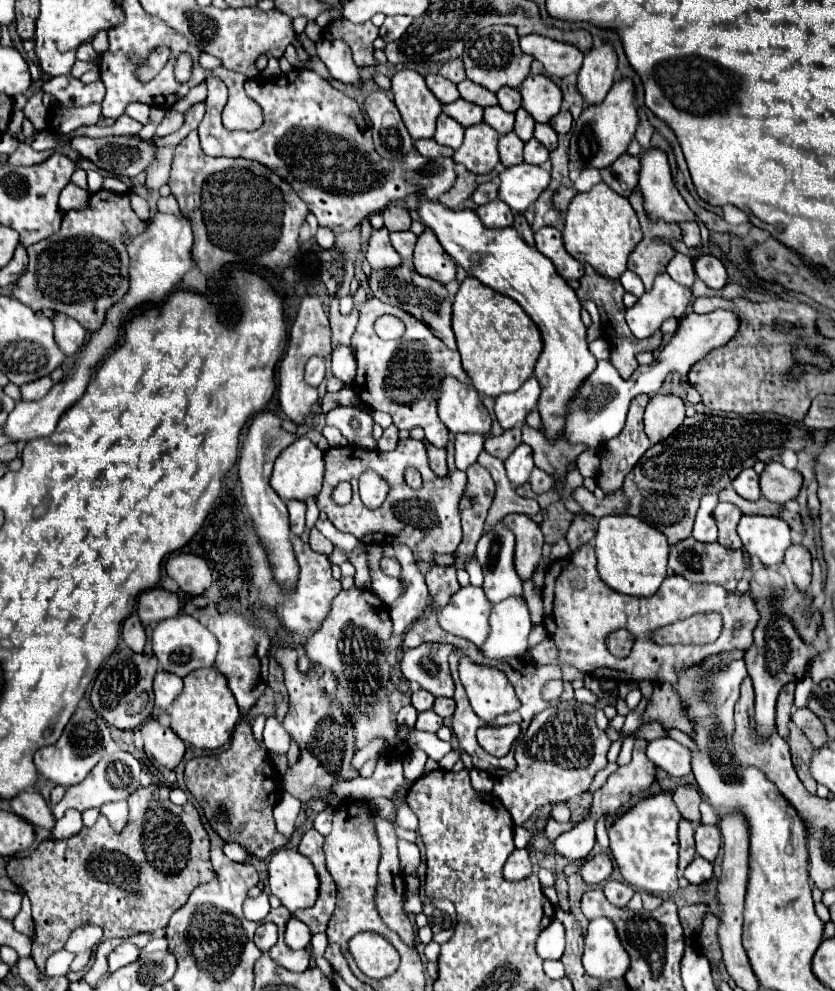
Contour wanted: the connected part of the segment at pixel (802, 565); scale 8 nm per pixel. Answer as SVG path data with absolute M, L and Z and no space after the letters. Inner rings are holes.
M792 543L786 549L784 563L790 571L794 585L800 587L802 591L806 591L810 585L810 577L812 577L812 555L810 555L810 551L800 543Z

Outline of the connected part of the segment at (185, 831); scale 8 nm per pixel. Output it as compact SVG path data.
M148 785L138 787L128 797L128 807L128 823L120 835L114 833L106 817L100 815L92 827L82 827L80 833L68 839L44 841L30 855L10 859L8 875L24 887L32 901L32 959L36 961L40 973L44 973L46 959L64 949L68 935L76 927L100 925L104 929L104 939L128 939L136 933L154 933L156 929L168 925L172 913L188 901L188 895L198 885L204 885L216 877L208 855L208 833L204 831L200 815L192 803L182 807L174 805L170 799L160 795L158 785Z

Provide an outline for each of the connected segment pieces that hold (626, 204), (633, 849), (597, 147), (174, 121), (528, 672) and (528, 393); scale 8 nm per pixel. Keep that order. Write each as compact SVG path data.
M606 183L594 185L586 193L576 193L564 217L564 247L580 263L590 263L600 275L618 279L626 271L626 259L642 239L636 211L626 197L620 197Z
M670 793L644 799L624 813L610 829L610 851L628 881L636 891L644 889L652 895L672 895L678 891L678 821L682 815L676 811Z
M630 77L618 79L612 89L608 91L606 99L596 105L588 105L572 129L570 139L570 161L576 169L586 167L608 167L612 165L622 153L626 153L634 131L638 127L638 111L634 107L634 83Z
M168 113L166 115L160 125L156 129L156 135L158 137L165 137L176 132L181 126L182 121L184 121L184 117L182 115L178 115L178 113Z
M522 657L498 659L498 667L508 675L508 679L514 681L516 695L522 701L522 707L514 713L499 715L493 720L493 726L520 723L521 734L525 734L534 715L550 707L540 697L544 683L550 679L562 679L562 671L556 665L538 665L536 661L528 661Z
M532 375L520 389L516 389L512 393L502 393L496 399L494 413L500 421L500 425L504 429L510 429L514 425L524 423L526 415L532 409L536 409L538 399L540 399L540 385L538 385L536 377Z

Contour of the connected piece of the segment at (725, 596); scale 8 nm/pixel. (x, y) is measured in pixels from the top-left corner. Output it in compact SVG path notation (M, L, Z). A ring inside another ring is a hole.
M582 545L566 559L550 563L544 579L544 627L550 637L560 647L560 659L564 663L576 665L582 673L592 677L614 677L616 681L652 681L652 683L676 683L680 671L686 667L698 665L700 659L720 653L720 651L748 651L754 643L752 631L760 621L760 611L756 599L746 593L726 591L720 585L712 583L692 583L682 575L668 575L660 585L658 593L648 599L628 597L598 579L596 555L590 545ZM698 613L720 613L722 615L722 633L714 643L708 645L658 645L652 635L656 629L672 625L674 621L688 619ZM614 629L628 629L634 635L634 647L628 657L614 657L606 649L606 635Z

